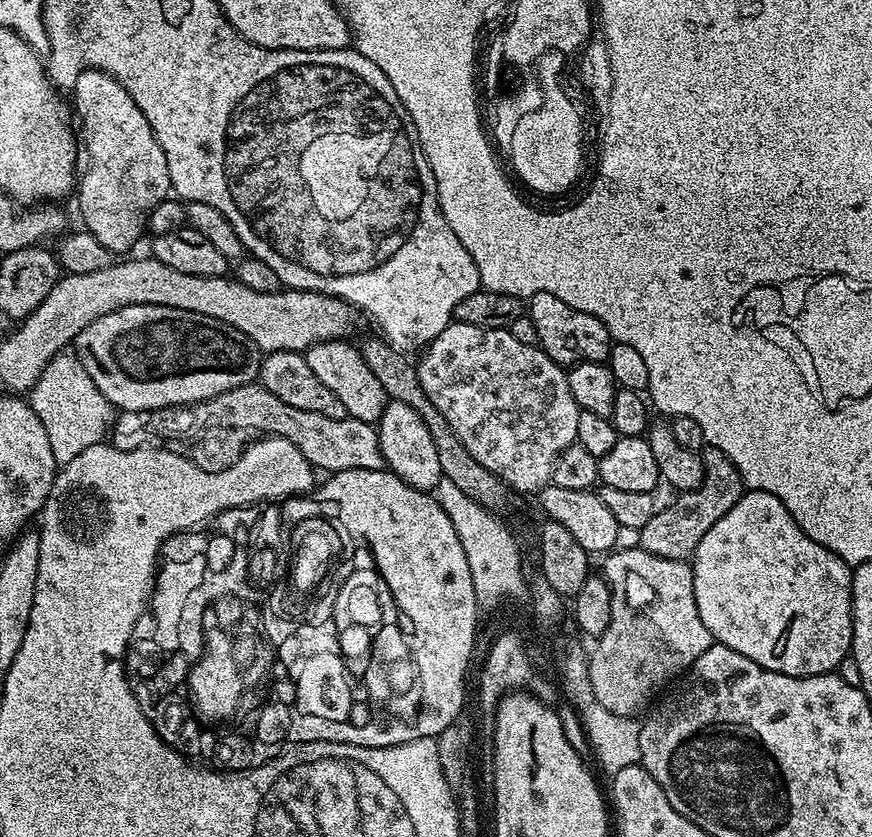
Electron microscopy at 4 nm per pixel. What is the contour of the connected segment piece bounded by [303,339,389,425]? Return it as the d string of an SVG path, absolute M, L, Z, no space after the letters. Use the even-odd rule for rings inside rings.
M347 339L323 340L303 353L311 372L341 400L351 419L375 425L382 418L388 405L388 395L386 390L382 390L382 385L371 372L370 366L366 366L366 358L362 358L355 343L352 345Z

